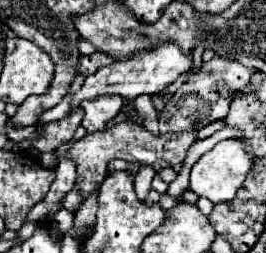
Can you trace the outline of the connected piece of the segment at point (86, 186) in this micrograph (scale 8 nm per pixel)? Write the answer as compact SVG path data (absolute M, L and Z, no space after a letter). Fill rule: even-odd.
M134 121L118 123L102 133L86 133L82 139L74 141L72 147L64 155L54 155L56 163L60 163L64 157L72 159L76 163L76 181L78 181L78 191L82 199L88 199L90 193L96 191L96 187L102 185L102 181L108 175L108 163L112 159L124 159L124 161L138 161L140 165L148 165L156 171L164 167L174 167L176 163L184 163L186 153L190 145L196 143L196 131L182 131L182 133L172 133L172 135L152 135L146 131L142 125Z

